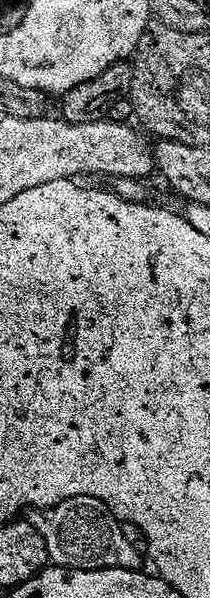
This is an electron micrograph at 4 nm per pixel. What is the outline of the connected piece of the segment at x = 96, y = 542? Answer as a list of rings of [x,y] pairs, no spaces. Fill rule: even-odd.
[[[77,497],[60,503],[45,514],[44,532],[50,544],[50,560],[55,566],[84,571],[138,569],[142,553],[126,534],[123,518],[95,497]]]

